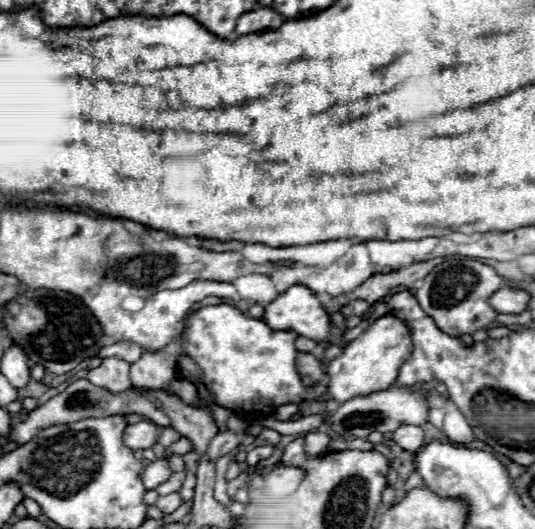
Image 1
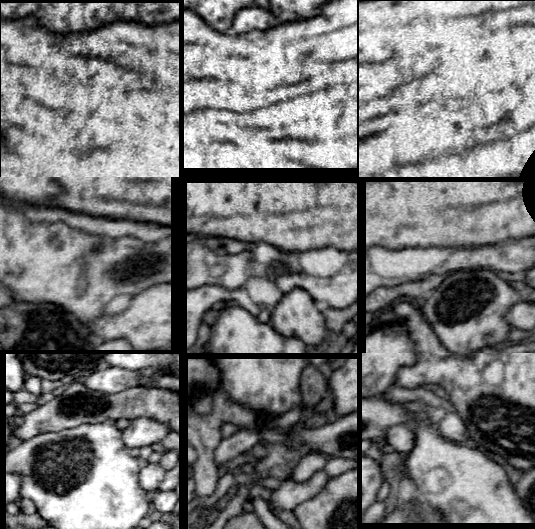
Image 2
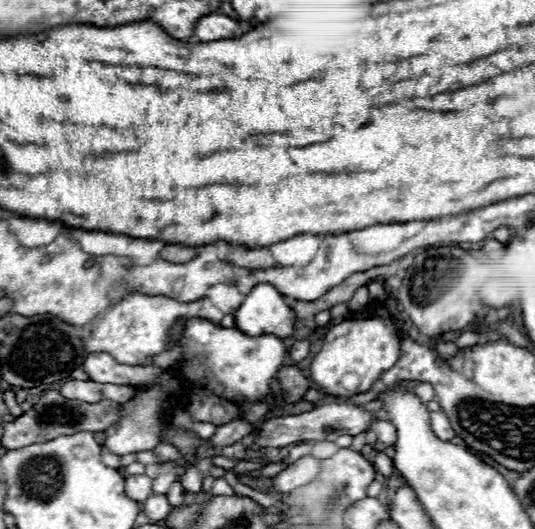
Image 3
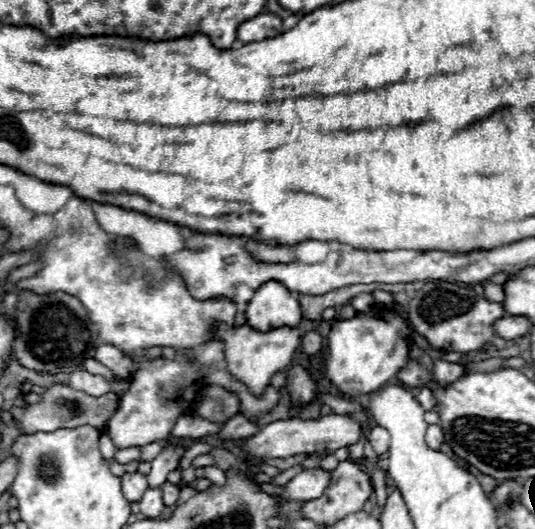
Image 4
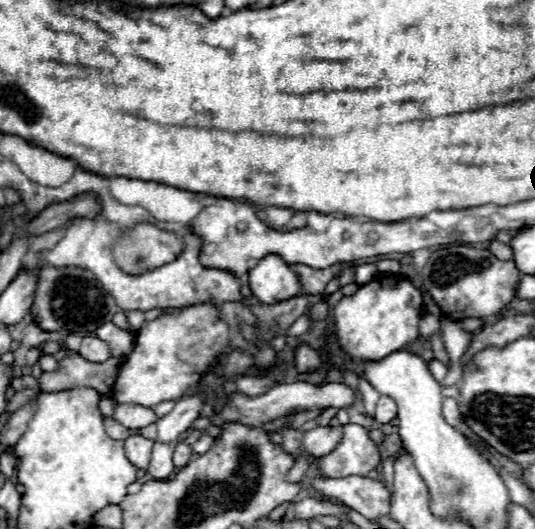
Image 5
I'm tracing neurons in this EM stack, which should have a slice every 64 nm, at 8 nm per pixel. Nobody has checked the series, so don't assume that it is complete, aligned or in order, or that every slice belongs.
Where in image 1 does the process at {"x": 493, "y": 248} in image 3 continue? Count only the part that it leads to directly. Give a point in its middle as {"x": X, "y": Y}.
{"x": 529, "y": 263}

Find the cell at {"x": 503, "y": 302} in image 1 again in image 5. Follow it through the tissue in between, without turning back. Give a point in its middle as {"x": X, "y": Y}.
{"x": 531, "y": 288}

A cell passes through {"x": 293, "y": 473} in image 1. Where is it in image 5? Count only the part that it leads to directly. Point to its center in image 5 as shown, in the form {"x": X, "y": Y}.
{"x": 322, "y": 441}

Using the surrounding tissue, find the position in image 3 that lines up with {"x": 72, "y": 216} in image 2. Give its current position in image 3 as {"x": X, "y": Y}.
{"x": 70, "y": 233}

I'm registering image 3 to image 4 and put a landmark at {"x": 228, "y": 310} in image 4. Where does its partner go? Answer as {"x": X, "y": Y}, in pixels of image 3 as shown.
{"x": 215, "y": 314}

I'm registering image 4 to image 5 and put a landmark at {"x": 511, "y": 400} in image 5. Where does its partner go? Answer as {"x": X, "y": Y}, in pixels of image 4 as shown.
{"x": 495, "y": 426}

